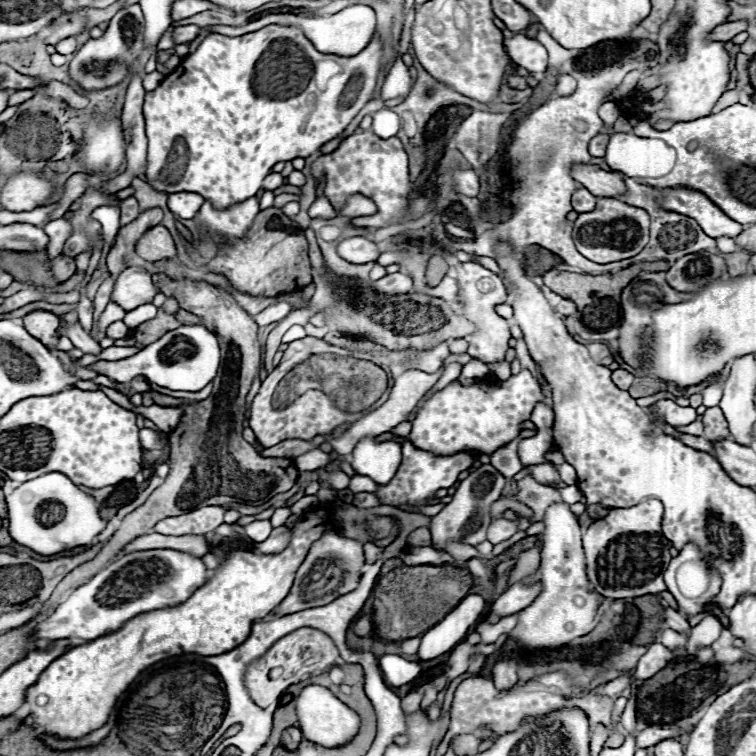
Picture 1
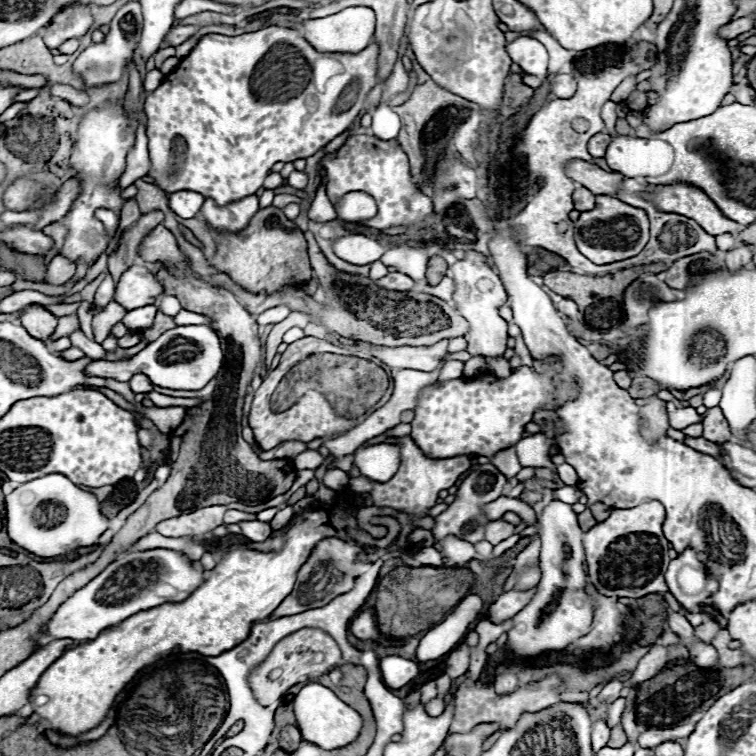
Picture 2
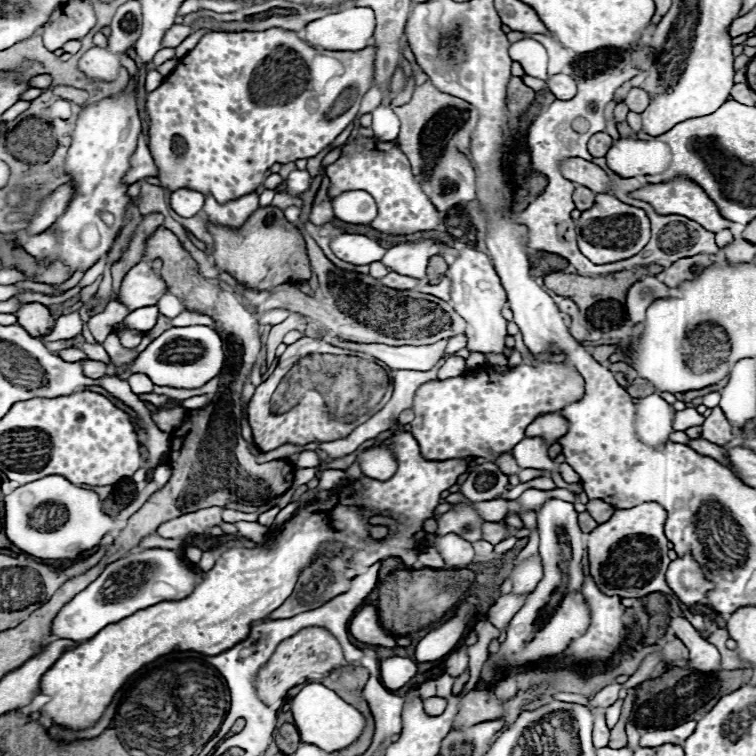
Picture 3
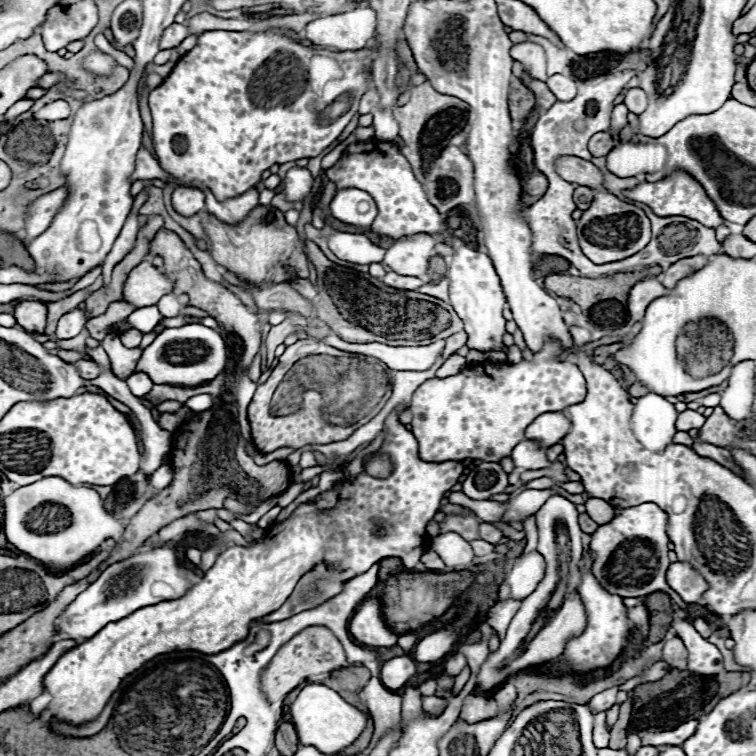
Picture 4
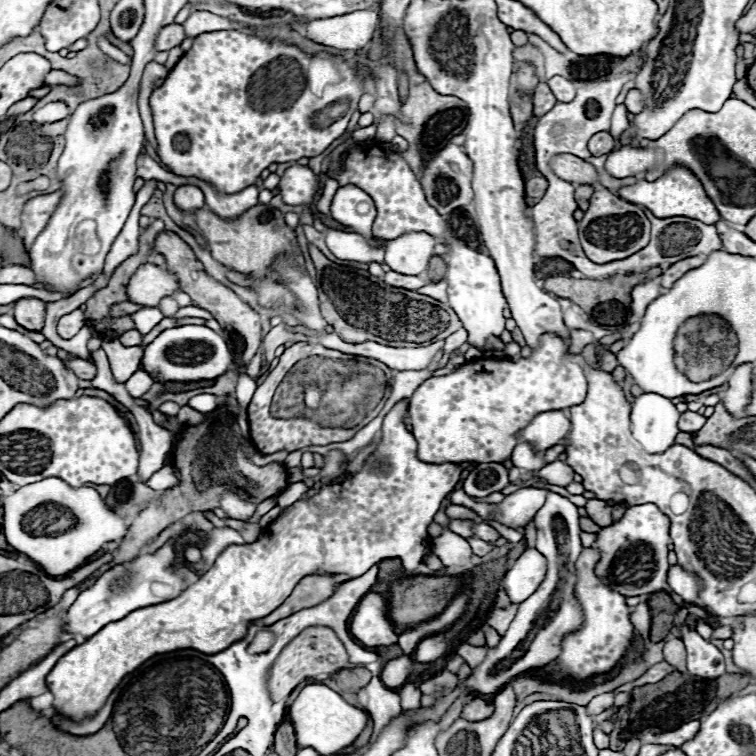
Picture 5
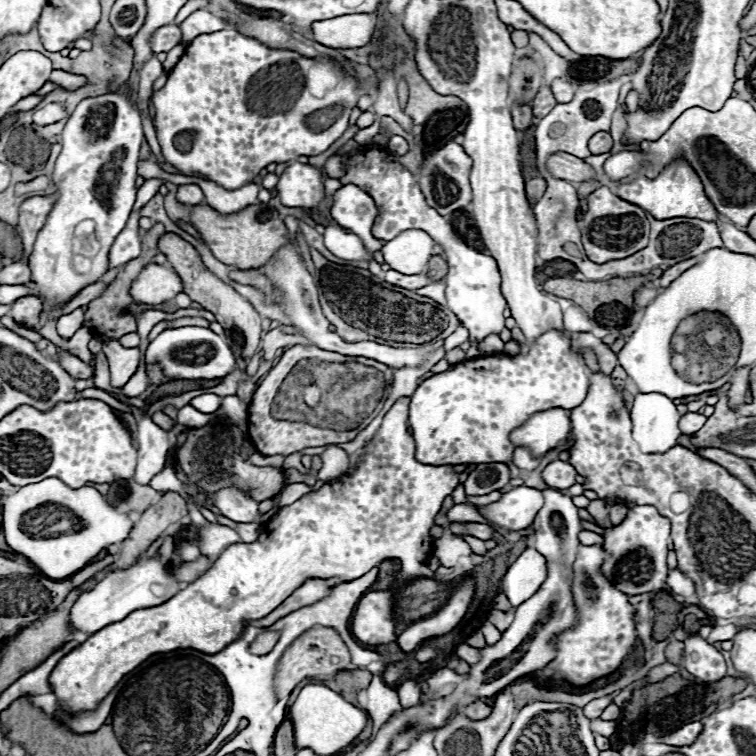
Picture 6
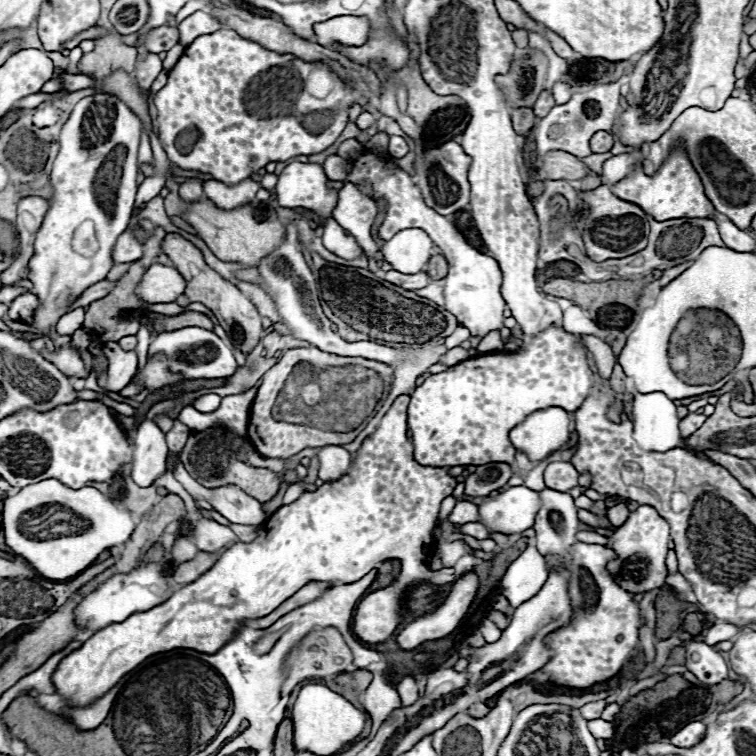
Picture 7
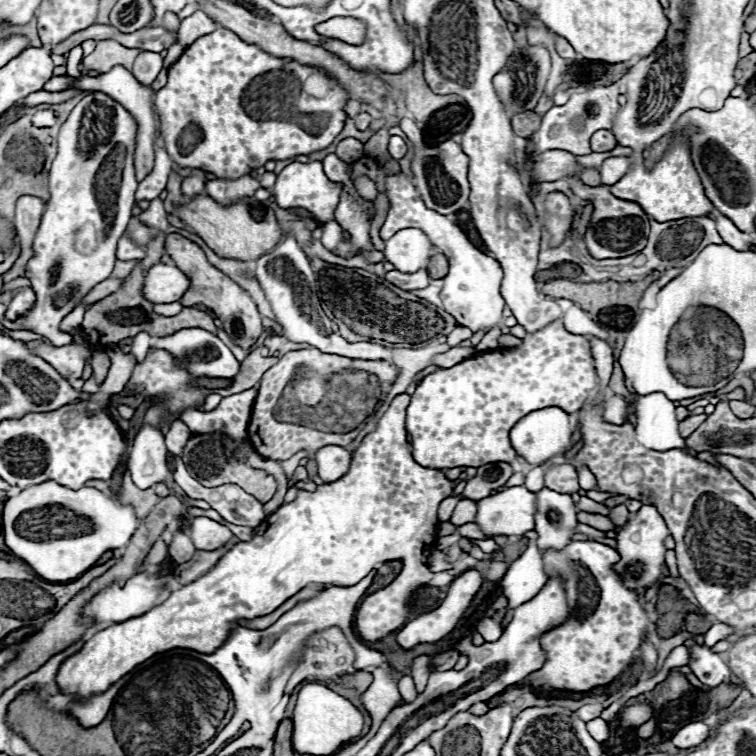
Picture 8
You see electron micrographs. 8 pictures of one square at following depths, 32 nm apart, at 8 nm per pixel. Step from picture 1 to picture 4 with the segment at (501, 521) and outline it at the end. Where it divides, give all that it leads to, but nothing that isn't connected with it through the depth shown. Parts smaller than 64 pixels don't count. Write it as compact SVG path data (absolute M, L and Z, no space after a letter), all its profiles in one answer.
M482 522L480 524L480 538L486 540L486 542L490 542L490 544L498 544L502 540L502 530L496 528L490 522Z

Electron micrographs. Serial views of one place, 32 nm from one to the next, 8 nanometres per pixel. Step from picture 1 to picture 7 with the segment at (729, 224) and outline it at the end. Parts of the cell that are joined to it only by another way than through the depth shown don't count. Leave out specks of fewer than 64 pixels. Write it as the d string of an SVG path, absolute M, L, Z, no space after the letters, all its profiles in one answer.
M682 148L674 150L672 156L660 166L660 170L654 176L646 176L642 172L642 166L638 164L630 176L626 176L624 180L612 186L612 192L622 200L638 204L640 208L644 208L644 212L648 212L654 220L660 220L660 222L672 220L672 218L708 218L708 220L714 218L714 206L706 198L700 176L692 168Z

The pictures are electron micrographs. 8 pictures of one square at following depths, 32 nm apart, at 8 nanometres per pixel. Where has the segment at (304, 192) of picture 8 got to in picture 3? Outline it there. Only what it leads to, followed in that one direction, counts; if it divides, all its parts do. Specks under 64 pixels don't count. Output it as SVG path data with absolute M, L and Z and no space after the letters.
M292 170L286 178L286 188L290 196L300 196L310 186L310 174L306 170Z

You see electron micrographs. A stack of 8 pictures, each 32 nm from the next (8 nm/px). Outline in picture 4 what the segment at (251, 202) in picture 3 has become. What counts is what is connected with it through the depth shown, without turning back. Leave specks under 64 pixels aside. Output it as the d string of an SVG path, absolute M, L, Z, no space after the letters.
M206 190L204 194L206 194L204 210L224 224L240 224L240 220L244 220L244 216L248 216L248 212L252 212L252 208L258 206L258 190L248 190L242 196L228 198L224 202L218 202L210 190Z

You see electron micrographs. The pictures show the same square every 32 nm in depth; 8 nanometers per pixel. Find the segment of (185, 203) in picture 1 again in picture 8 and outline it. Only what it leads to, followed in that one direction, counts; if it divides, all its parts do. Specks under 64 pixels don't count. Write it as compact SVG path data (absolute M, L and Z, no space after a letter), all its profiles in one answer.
M192 170L192 174L184 178L180 190L182 190L182 194L184 194L186 198L192 198L192 196L204 194L204 184L206 184L206 172L202 172L202 170Z

